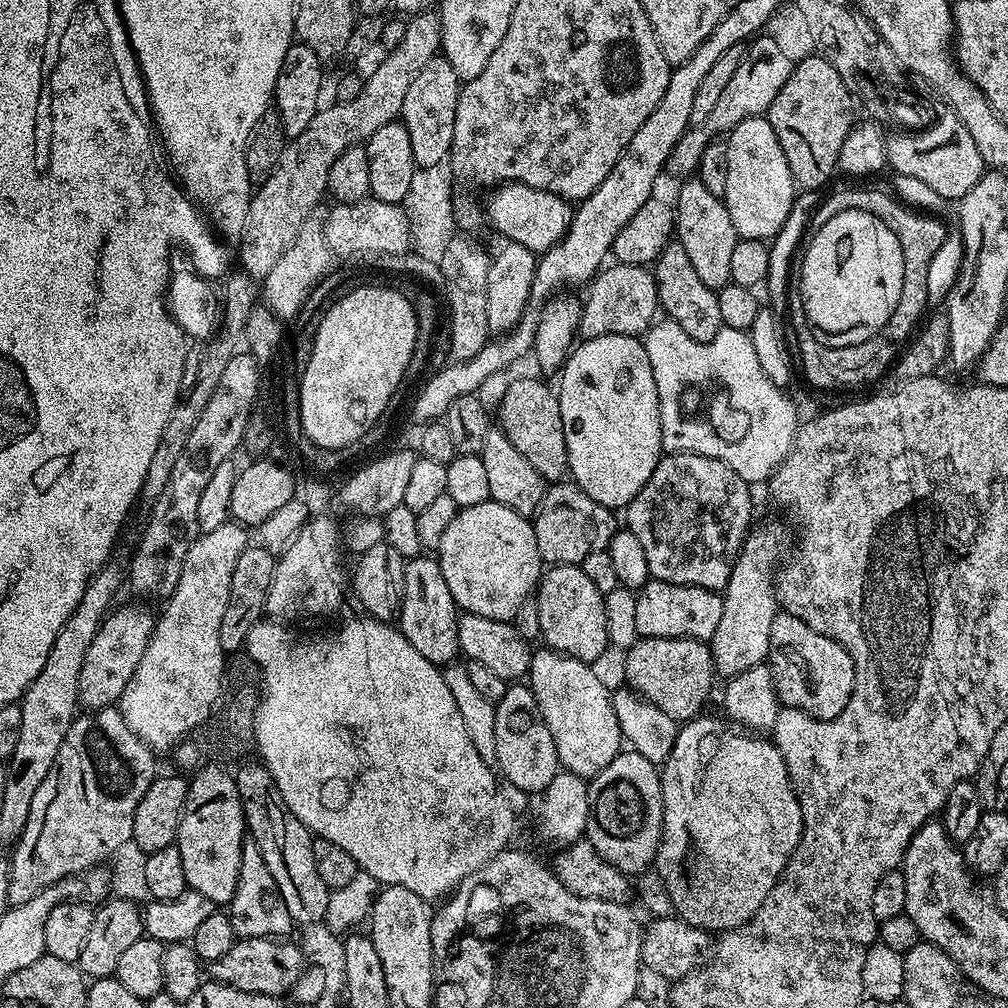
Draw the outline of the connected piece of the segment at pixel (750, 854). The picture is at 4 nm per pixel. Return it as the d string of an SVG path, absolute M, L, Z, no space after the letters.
M708 714L687 721L679 729L677 746L662 768L667 831L688 835L686 877L691 889L691 903L696 904L709 929L719 930L740 928L761 915L762 909L773 899L772 891L780 875L787 868L789 871L790 861L797 855L800 838L804 835L800 803L792 788L786 762L775 743L771 739L763 740L760 737L763 735L749 734L728 724L711 720Z

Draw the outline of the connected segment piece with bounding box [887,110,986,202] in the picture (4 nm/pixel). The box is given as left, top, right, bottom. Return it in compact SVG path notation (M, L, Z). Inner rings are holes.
M945 112L945 116L937 115L935 121L919 134L900 134L902 136L893 140L891 137L887 141L887 163L893 173L921 179L947 202L959 202L980 181L986 165L978 154L978 146L974 146L974 138L970 138L970 130L966 130L955 112Z

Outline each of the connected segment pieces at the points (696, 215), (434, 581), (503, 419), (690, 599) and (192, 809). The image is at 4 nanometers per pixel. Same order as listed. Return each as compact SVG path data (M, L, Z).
M688 178L680 188L680 197L674 200L676 209L675 239L678 247L686 250L694 271L706 286L721 289L730 282L730 258L738 239L736 227L723 199L710 194L708 187L699 178Z
M419 554L404 565L404 608L400 611L399 631L431 664L448 666L455 656L461 655L458 642L458 609L442 578L439 559L432 560L428 554Z
M524 376L521 380L512 380L504 397L500 400L500 420L498 427L514 442L518 454L544 476L545 481L560 482L569 475L568 455L566 454L566 434L562 426L560 397L555 391L544 388L540 380L531 380Z
M649 579L648 583L639 589L636 609L641 637L657 636L708 642L718 630L718 622L722 622L724 598L719 591L710 588Z
M209 766L196 772L190 780L188 805L180 820L175 847L182 854L182 866L188 888L206 894L217 906L231 905L240 885L240 863L243 860L246 825L244 807L238 794L235 775L220 766Z

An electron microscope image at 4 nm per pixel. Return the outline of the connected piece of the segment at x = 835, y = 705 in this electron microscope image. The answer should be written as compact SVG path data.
M777 611L771 630L770 667L776 678L776 694L785 709L797 708L816 722L835 722L846 710L854 690L854 662L838 642L810 630L802 618Z

